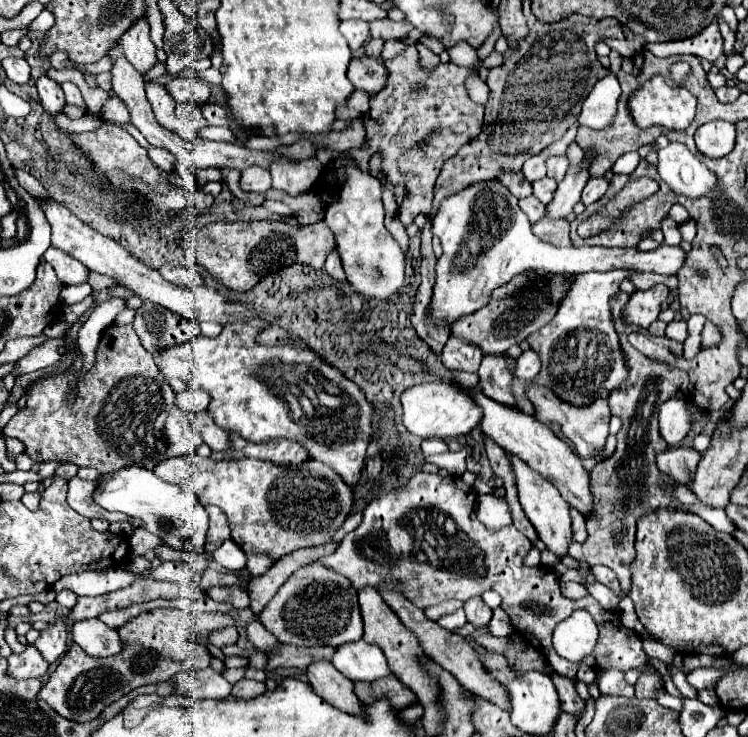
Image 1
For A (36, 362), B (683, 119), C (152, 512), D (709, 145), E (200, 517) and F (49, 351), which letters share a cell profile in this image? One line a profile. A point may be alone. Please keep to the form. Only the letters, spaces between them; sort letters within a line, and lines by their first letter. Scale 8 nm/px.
A F
B
C E
D

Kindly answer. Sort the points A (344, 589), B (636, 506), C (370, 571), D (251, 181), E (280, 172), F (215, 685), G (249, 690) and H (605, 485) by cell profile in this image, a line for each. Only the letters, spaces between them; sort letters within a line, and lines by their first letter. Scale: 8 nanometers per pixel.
A
B H
C
D
E
F
G

